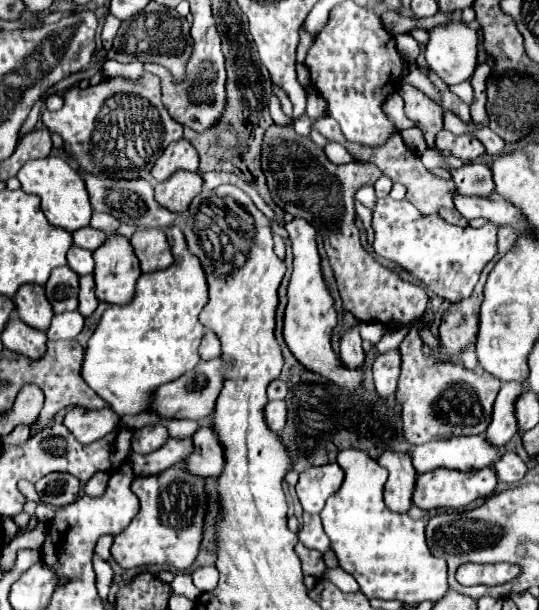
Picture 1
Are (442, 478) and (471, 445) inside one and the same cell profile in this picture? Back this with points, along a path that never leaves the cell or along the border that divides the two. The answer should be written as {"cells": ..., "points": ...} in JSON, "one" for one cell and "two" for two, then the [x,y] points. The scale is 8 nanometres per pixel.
{"cells":"two","points":[[417,475],[425,474],[438,468],[469,472],[493,466]]}

